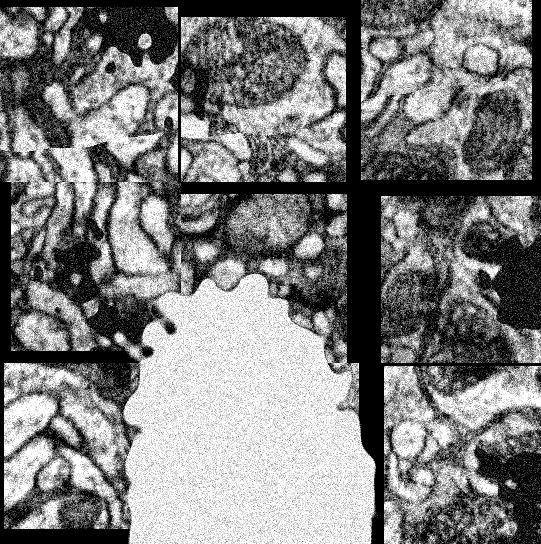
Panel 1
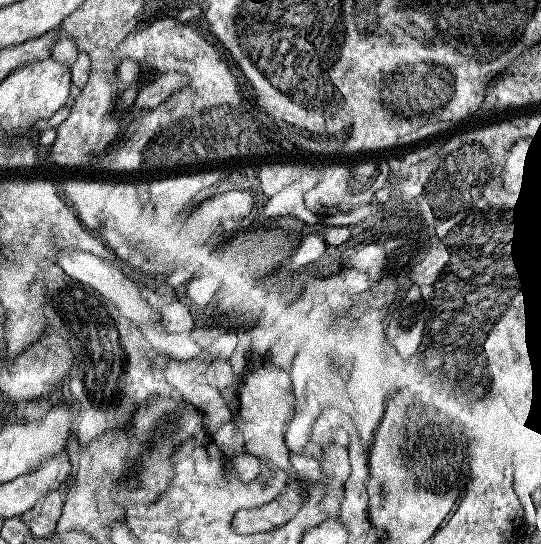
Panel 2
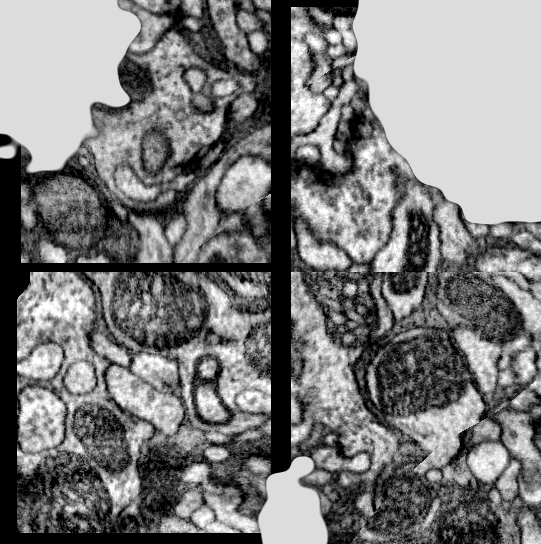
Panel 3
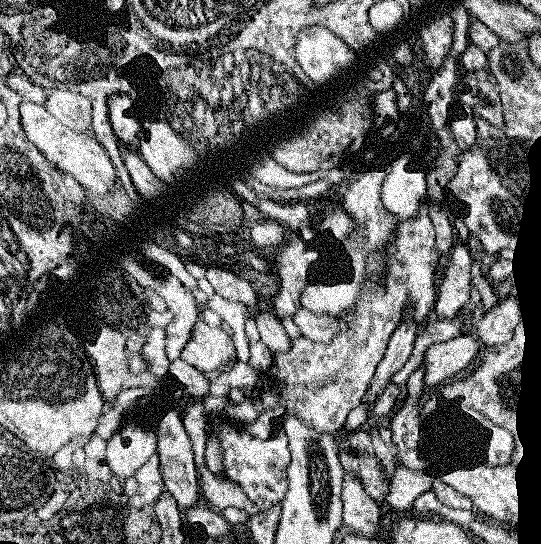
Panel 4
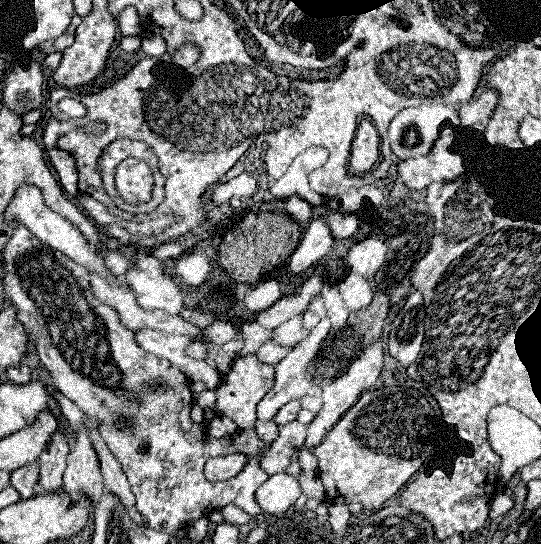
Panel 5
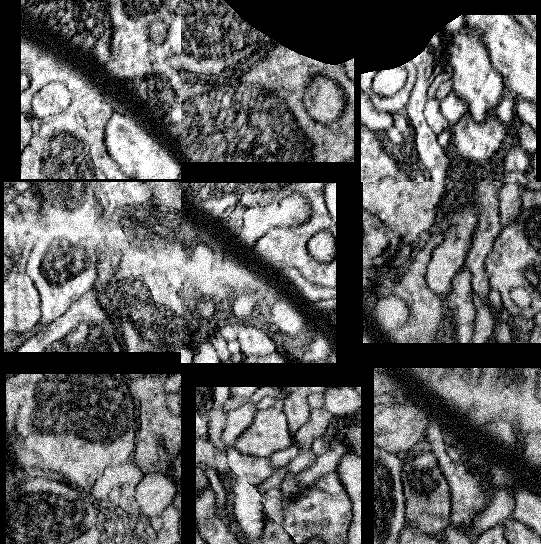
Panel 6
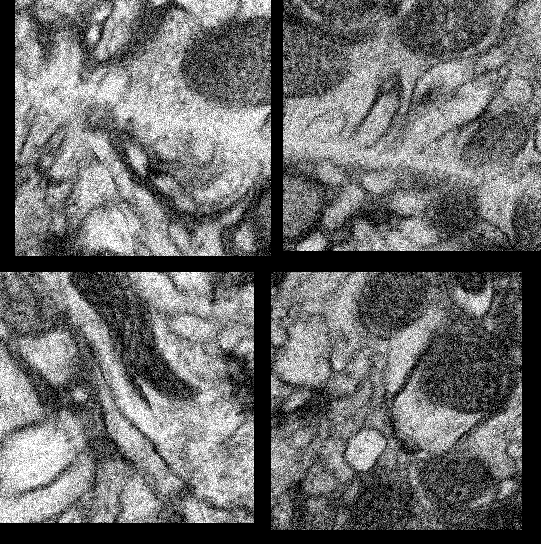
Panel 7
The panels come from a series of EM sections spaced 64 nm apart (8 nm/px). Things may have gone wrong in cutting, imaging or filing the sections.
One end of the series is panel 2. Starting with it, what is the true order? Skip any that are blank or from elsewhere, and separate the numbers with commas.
2, 5, 7, 3, 4, 6, 1

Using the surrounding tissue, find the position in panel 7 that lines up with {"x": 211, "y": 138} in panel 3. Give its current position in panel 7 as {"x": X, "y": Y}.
{"x": 145, "y": 133}

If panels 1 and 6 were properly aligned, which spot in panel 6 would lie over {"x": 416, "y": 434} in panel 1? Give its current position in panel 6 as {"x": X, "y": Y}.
{"x": 145, "y": 490}

